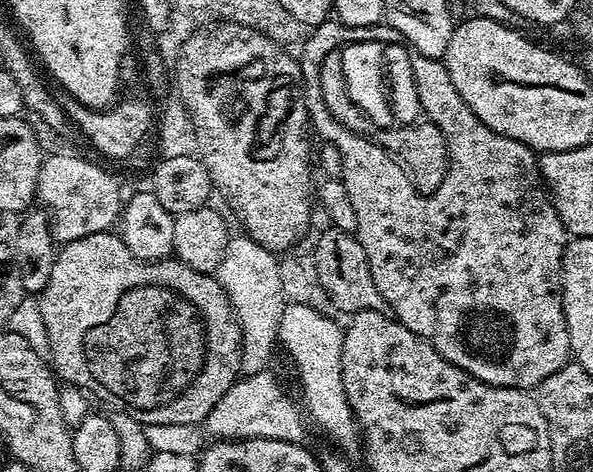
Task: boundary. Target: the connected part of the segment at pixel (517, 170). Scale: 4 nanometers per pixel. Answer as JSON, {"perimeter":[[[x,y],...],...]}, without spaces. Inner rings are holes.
{"perimeter":[[[327,19],[321,25],[315,25],[307,32],[304,51],[300,55],[300,64],[302,66],[302,90],[304,91],[304,103],[306,104],[306,115],[309,124],[312,126],[312,133],[319,137],[319,142],[336,147],[340,151],[342,161],[342,175],[340,180],[344,183],[344,191],[348,191],[348,199],[352,199],[352,211],[356,211],[356,236],[360,247],[364,247],[364,255],[368,255],[368,267],[372,271],[372,279],[380,291],[380,295],[387,303],[389,312],[408,331],[412,331],[416,336],[424,338],[432,348],[439,353],[448,363],[468,371],[476,379],[488,383],[492,387],[508,387],[509,389],[533,390],[548,375],[552,375],[564,367],[571,360],[570,336],[566,326],[566,316],[562,310],[562,256],[566,250],[568,234],[565,227],[562,226],[560,215],[556,211],[550,194],[544,188],[544,182],[538,172],[538,163],[536,160],[535,150],[529,149],[524,143],[508,139],[492,127],[488,127],[481,119],[474,114],[472,107],[460,99],[460,91],[452,83],[452,75],[448,75],[441,60],[425,57],[416,52],[411,52],[410,56],[410,77],[414,80],[414,93],[418,96],[418,105],[426,112],[425,120],[434,124],[443,133],[446,140],[447,155],[449,165],[447,175],[443,180],[442,186],[434,194],[422,196],[414,189],[409,175],[403,169],[402,165],[394,160],[389,153],[375,144],[372,139],[367,139],[361,134],[354,133],[343,124],[338,123],[332,117],[328,107],[324,104],[324,98],[320,91],[320,69],[324,57],[329,52],[341,50],[343,46],[354,43],[368,43],[369,41],[381,42],[383,46],[399,44],[400,38],[398,32],[390,25],[379,23],[369,25],[368,27],[348,27],[337,19]]]}

